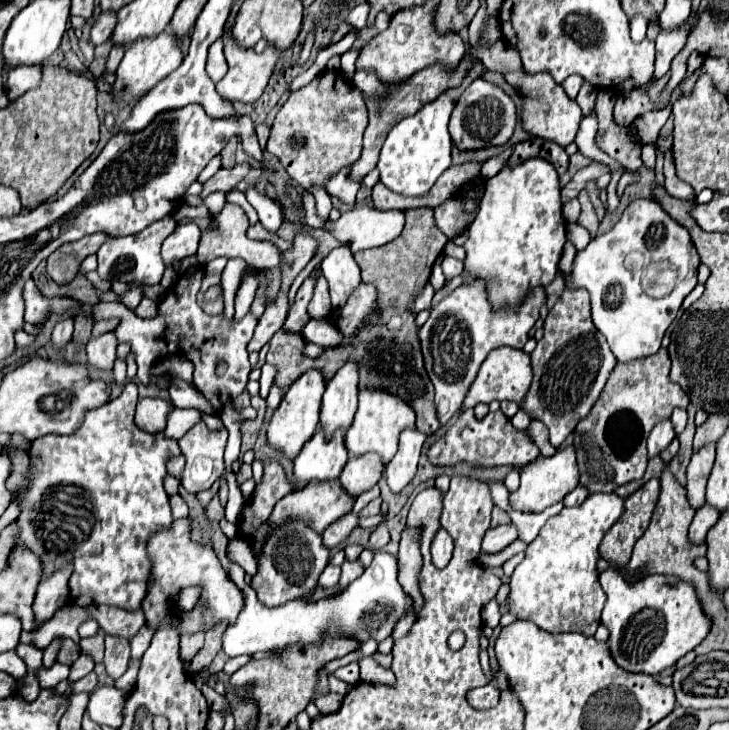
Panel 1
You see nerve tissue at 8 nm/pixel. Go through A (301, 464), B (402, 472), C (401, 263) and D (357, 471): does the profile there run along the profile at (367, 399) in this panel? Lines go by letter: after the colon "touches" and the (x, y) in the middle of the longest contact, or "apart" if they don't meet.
A: touches (344, 445)
B: touches (397, 443)
C: touches (396, 397)
D: touches (370, 452)

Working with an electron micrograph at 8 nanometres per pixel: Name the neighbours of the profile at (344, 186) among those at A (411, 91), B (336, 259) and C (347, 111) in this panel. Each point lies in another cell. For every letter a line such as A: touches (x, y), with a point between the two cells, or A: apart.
A: touches (351, 177)
B: apart
C: touches (334, 174)

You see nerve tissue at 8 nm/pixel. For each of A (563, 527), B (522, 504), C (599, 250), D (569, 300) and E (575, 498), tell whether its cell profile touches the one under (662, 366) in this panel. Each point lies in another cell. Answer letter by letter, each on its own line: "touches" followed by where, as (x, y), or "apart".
A: touches (602, 492)
B: touches (577, 463)
C: touches (640, 357)
D: touches (597, 397)
E: touches (585, 488)

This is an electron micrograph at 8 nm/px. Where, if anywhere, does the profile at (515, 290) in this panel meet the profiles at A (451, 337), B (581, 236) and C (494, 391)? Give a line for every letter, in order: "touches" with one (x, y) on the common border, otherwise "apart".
A: touches (503, 308)
B: touches (565, 233)
C: apart

